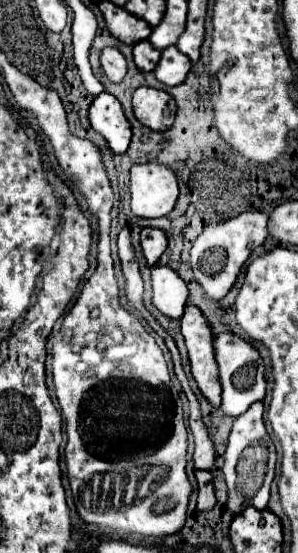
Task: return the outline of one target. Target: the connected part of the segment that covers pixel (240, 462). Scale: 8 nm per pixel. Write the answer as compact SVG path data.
M254 402L244 414L240 414L234 420L234 426L230 432L230 440L226 448L226 462L224 462L224 476L228 484L228 508L234 514L242 512L250 504L250 498L258 492L258 486L266 490L266 494L260 490L262 494L260 508L264 508L270 498L270 484L274 480L274 466L276 466L276 448L274 448L272 438L266 432L262 412L264 412L262 402Z

